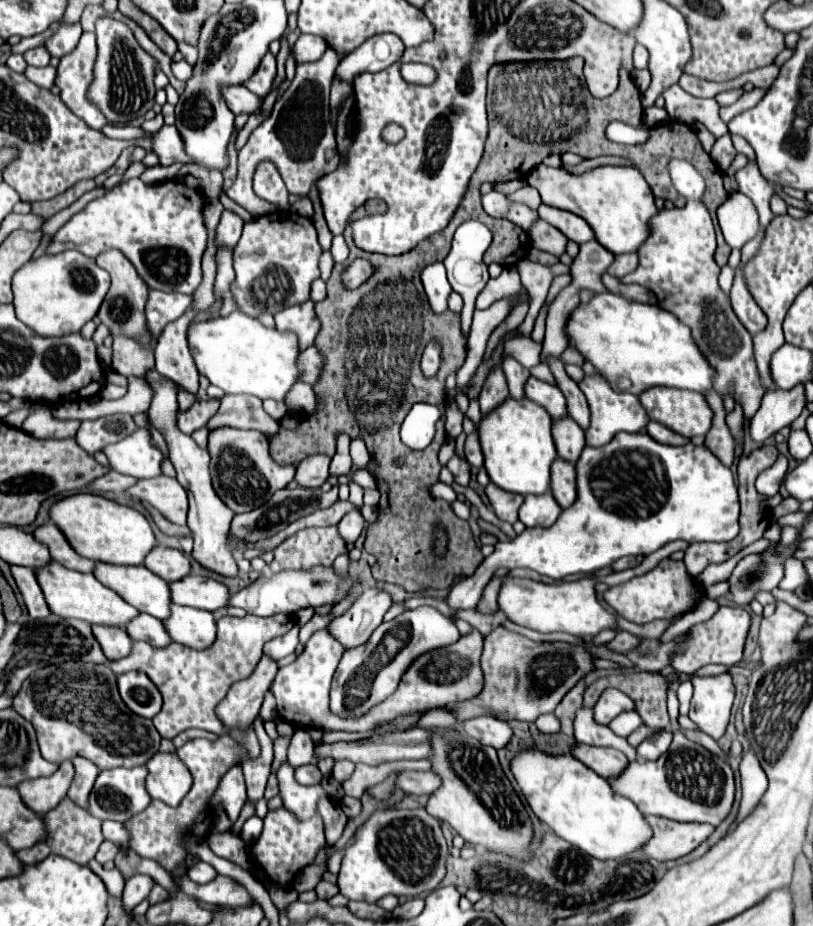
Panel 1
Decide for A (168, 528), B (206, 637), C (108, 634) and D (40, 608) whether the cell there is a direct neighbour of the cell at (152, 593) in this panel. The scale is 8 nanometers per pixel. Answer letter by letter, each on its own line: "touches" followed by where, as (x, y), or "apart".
A: apart
B: touches (170, 613)
C: apart
D: apart

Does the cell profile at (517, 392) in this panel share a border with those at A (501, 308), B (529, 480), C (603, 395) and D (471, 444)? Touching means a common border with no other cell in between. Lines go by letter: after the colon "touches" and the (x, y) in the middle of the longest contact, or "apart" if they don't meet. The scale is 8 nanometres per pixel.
A: apart
B: touches (516, 399)
C: apart
D: apart

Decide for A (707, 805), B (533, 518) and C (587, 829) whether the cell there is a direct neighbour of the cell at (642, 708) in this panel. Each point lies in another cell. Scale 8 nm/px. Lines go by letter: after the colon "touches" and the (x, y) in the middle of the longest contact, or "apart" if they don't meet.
A: touches (666, 707)
B: apart
C: apart

